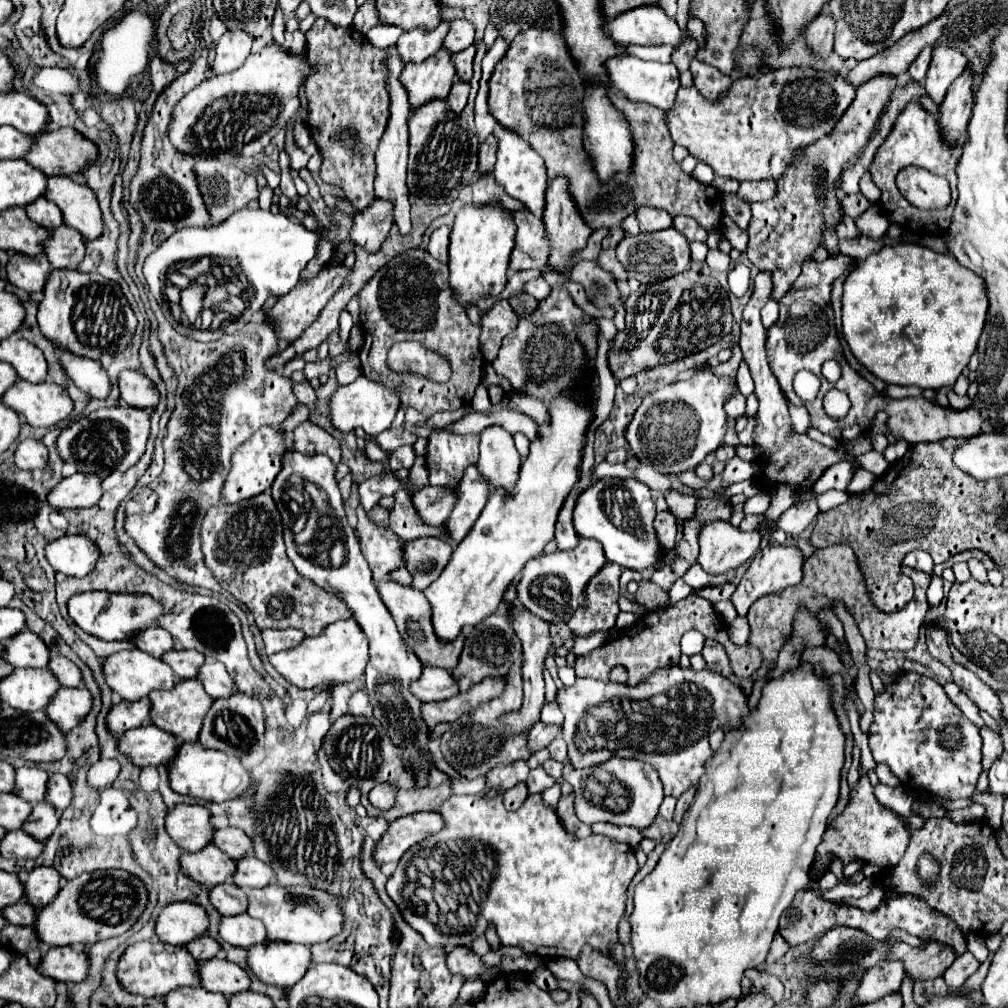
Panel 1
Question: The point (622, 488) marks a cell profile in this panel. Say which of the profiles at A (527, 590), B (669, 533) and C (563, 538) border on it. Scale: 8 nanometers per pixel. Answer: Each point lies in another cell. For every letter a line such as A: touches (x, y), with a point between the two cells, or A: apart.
A: touches (596, 542)
B: touches (656, 537)
C: touches (573, 521)

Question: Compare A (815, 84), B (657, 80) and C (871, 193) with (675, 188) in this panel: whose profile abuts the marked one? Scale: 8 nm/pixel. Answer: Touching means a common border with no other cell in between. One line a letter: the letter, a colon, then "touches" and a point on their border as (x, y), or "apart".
A: touches (667, 129)
B: touches (633, 100)
C: apart

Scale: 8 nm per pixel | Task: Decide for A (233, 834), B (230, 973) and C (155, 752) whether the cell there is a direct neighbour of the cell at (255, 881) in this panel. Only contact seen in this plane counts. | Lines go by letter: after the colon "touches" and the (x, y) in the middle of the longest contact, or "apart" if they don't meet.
A: touches (242, 855)
B: apart
C: apart

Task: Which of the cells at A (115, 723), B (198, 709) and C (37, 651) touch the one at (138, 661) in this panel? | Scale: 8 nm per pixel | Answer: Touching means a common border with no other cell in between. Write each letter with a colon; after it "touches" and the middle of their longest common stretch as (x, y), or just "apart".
A: touches (133, 700)
B: touches (163, 689)
C: apart

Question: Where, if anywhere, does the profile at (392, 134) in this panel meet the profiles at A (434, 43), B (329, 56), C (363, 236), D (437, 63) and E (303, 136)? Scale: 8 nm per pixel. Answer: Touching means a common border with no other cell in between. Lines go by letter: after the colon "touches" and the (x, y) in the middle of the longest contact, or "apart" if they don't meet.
A: touches (397, 56)
B: touches (386, 125)
C: touches (391, 205)
D: touches (404, 89)
E: apart

